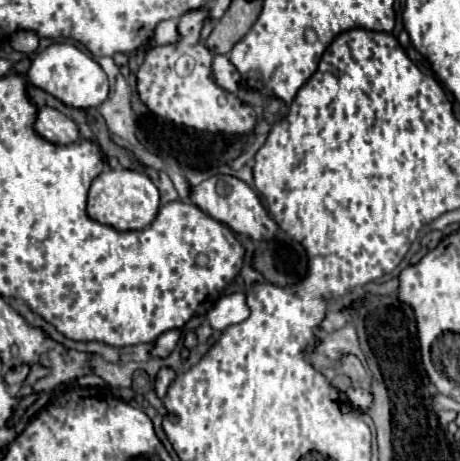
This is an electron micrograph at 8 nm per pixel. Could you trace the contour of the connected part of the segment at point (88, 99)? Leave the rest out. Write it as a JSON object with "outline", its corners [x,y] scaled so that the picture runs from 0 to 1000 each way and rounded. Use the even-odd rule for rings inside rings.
{"outline":[[[120,93],[107,98],[98,111],[80,115],[80,124],[72,128],[59,154],[59,167],[76,189],[111,202],[128,219],[163,236],[215,232],[237,202],[237,176],[228,154],[215,145],[215,137],[150,93]]]}

